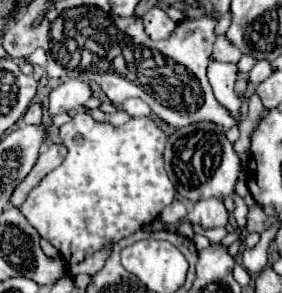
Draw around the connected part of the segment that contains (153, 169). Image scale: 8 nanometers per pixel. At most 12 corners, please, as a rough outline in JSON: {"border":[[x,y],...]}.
{"border":[[76,113],[20,207],[68,267],[174,201],[150,117]]}

